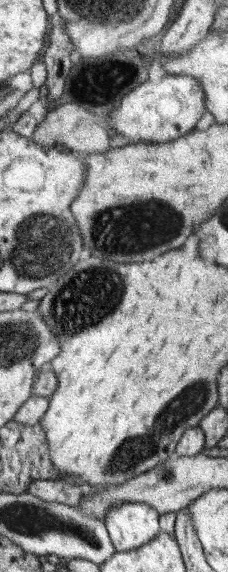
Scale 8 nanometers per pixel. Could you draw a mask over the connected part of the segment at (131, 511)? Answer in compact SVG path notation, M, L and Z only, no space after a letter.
M145 502L112 505L104 515L111 541L117 552L135 550L153 541L158 533L160 513Z

